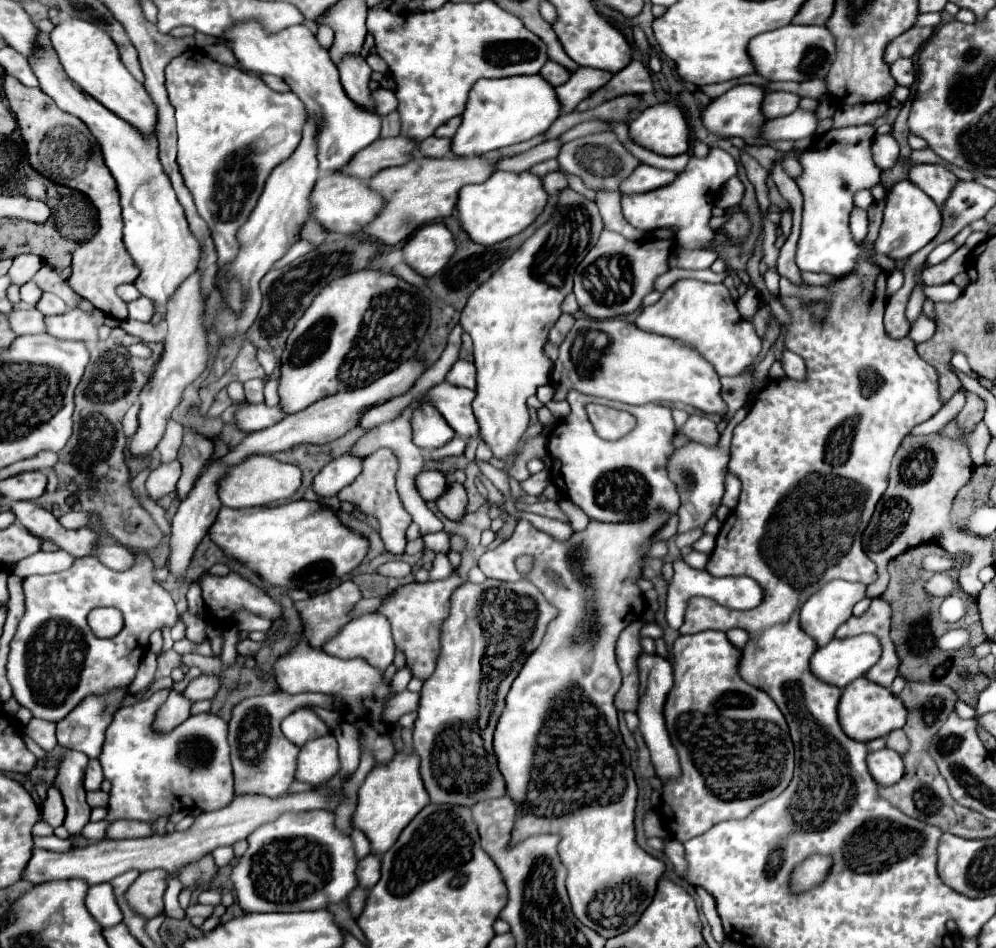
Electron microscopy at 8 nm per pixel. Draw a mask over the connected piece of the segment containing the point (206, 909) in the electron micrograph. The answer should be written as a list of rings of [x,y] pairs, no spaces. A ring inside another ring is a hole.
[[[193,905],[190,906],[186,910],[186,916],[189,918],[195,917],[195,916],[202,916],[204,918],[208,918],[214,911],[214,907],[211,905]]]

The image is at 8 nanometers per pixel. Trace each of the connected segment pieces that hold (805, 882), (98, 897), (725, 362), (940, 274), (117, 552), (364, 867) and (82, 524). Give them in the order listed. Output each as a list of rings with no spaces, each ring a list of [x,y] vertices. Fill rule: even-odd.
[[[814,854],[814,856],[806,858],[792,870],[792,874],[790,874],[792,886],[790,888],[796,894],[812,890],[826,880],[826,876],[830,874],[830,868],[832,868],[832,858],[828,858],[828,856]]]
[[[110,884],[92,886],[86,894],[86,908],[100,926],[114,926],[122,922],[120,908],[116,906],[116,900],[112,898]]]
[[[680,280],[672,288],[668,288],[656,304],[646,306],[640,312],[640,316],[636,318],[636,326],[644,332],[648,330],[648,332],[654,332],[660,336],[676,338],[676,340],[682,340],[684,344],[692,346],[696,352],[700,352],[714,366],[718,376],[740,376],[740,374],[744,374],[756,362],[760,348],[762,348],[762,340],[756,336],[752,322],[742,320],[742,316],[738,314],[738,308],[734,306],[734,302],[730,298],[730,292],[724,284],[706,284],[700,280]]]
[[[966,246],[958,248],[950,258],[946,258],[940,266],[930,266],[922,272],[922,282],[928,286],[934,284],[946,284],[950,282],[956,274],[960,274],[962,270],[966,270],[966,258],[968,258],[970,250]],[[964,264],[964,266],[962,266]]]
[[[100,544],[100,550],[94,554],[96,558],[100,558],[100,562],[112,570],[118,570],[118,572],[124,572],[124,570],[130,570],[134,564],[136,564],[136,558],[134,554],[124,548],[124,546],[108,546],[108,544]]]
[[[368,854],[358,862],[360,886],[372,888],[380,880],[380,864],[382,864],[382,858],[378,854]]]
[[[68,512],[68,514],[62,514],[58,518],[58,522],[68,528],[68,530],[78,530],[78,528],[86,528],[90,526],[90,520],[92,520],[92,514],[90,512]]]

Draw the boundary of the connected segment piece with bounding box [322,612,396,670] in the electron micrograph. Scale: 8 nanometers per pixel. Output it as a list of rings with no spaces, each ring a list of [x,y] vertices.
[[[376,612],[348,622],[322,650],[328,654],[336,652],[338,658],[364,658],[378,670],[386,670],[396,652],[388,620]]]

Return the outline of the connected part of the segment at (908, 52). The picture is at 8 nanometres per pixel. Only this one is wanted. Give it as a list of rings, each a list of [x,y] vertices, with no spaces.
[[[910,28],[910,30],[906,30],[904,34],[900,34],[898,38],[894,38],[886,46],[884,62],[892,64],[898,58],[910,58],[910,56],[914,56],[920,50],[920,46],[930,38],[930,34],[932,34],[932,28]]]

